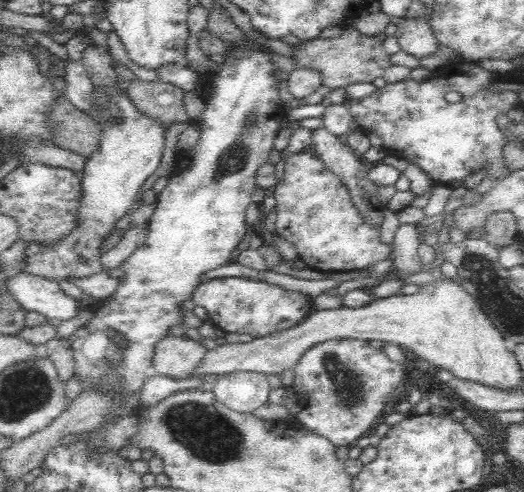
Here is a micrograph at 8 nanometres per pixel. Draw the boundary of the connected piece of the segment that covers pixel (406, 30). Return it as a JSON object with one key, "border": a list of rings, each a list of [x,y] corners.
{"border":[[[405,17],[397,25],[395,36],[400,49],[416,59],[438,53],[438,40],[425,18]]]}

